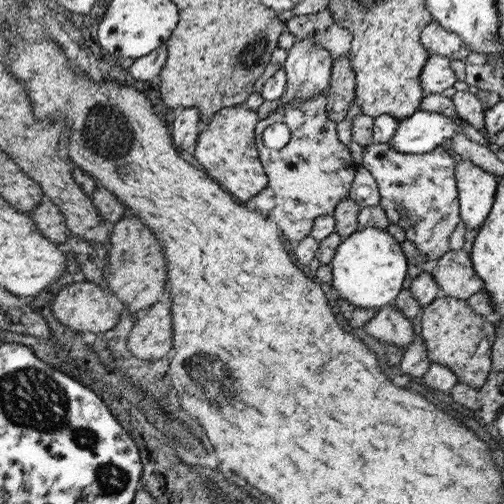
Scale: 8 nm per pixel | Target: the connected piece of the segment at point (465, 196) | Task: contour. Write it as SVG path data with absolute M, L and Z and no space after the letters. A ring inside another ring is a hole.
M465 159L455 164L454 179L459 222L465 225L466 230L477 229L493 204L497 182L492 174Z

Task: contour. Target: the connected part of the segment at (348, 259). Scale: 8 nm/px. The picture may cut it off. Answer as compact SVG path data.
M373 227L355 230L349 236L342 237L329 265L332 274L329 285L337 292L339 302L347 301L356 307L374 310L393 302L402 289L401 284L403 284L407 272L407 259L401 250L400 242L391 237L385 229Z

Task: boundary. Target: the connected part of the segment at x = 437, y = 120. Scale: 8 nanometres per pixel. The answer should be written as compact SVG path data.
M418 111L398 122L387 144L400 153L429 153L446 140L461 134L461 130L462 124L457 120L433 112Z

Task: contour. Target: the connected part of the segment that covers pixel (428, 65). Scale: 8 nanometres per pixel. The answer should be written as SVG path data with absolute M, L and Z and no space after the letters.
M429 56L419 74L419 84L423 95L441 94L446 88L453 87L456 81L453 74L450 58Z

